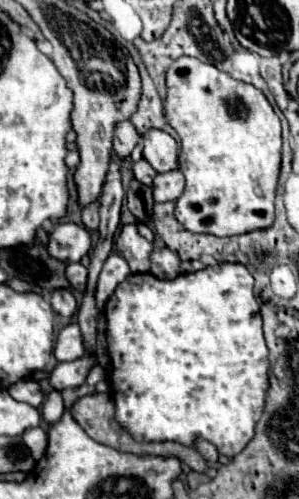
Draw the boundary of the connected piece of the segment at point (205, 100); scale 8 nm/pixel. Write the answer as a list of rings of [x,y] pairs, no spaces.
[[[179,57],[173,67],[167,71],[167,99],[165,99],[165,115],[167,115],[167,123],[177,131],[177,135],[181,137],[181,151],[183,157],[187,161],[187,165],[181,167],[183,175],[185,175],[185,191],[181,193],[181,197],[175,201],[175,219],[181,223],[181,227],[185,231],[191,233],[209,233],[209,235],[217,235],[217,237],[231,237],[231,235],[243,235],[243,233],[251,233],[257,229],[267,229],[273,225],[273,201],[275,201],[275,189],[277,189],[277,181],[279,181],[279,169],[281,169],[281,121],[275,115],[271,103],[265,99],[265,95],[255,89],[249,83],[237,81],[233,77],[229,77],[227,73],[219,71],[215,65],[203,63],[195,57]]]

